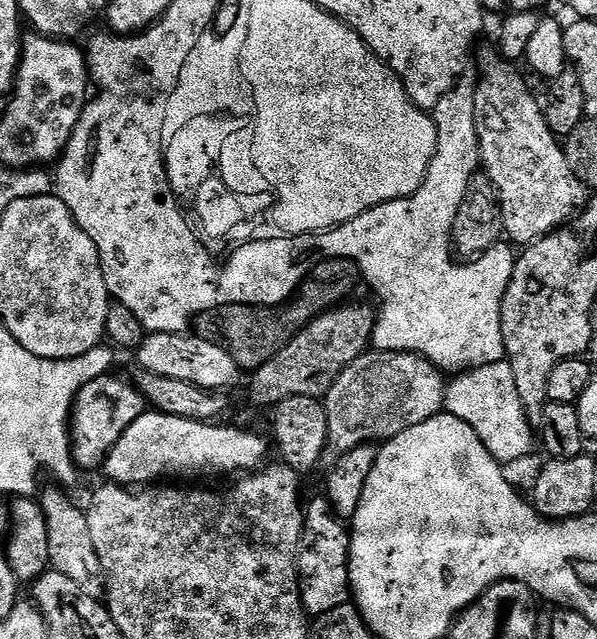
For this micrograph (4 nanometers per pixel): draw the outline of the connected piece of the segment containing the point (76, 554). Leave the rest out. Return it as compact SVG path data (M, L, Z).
M56 485L51 486L45 486L38 495L38 502L46 521L47 544L49 545L48 566L51 570L70 577L70 581L75 581L78 584L78 589L82 589L82 593L86 593L86 597L103 600L106 595L104 570L102 563L98 561L98 552L94 549L94 541L90 537L90 521L85 508L71 503L67 493L64 492L67 490Z

